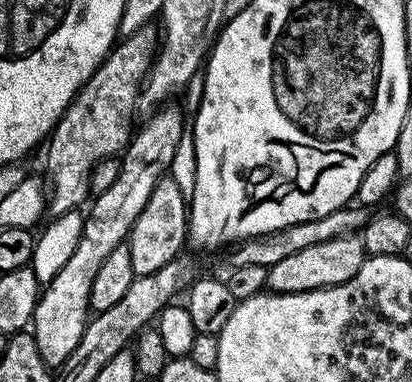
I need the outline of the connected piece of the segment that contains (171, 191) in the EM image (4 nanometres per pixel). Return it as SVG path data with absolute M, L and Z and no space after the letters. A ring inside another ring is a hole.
M169 175L161 177L148 195L148 203L144 203L144 211L136 215L136 223L132 223L128 238L132 255L132 271L135 277L152 275L152 271L160 271L174 258L183 252L188 245L188 199L180 195L180 187Z

